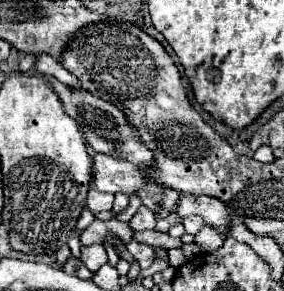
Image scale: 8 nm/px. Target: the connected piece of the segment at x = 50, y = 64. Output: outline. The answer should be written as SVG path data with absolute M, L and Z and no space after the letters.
M46 53L38 55L36 69L38 69L38 73L42 73L42 75L52 75L52 77L56 77L56 79L62 81L64 85L68 85L70 89L82 89L82 85L78 85L78 79L76 79L70 71L66 71L60 61L52 59L52 57L46 55Z

